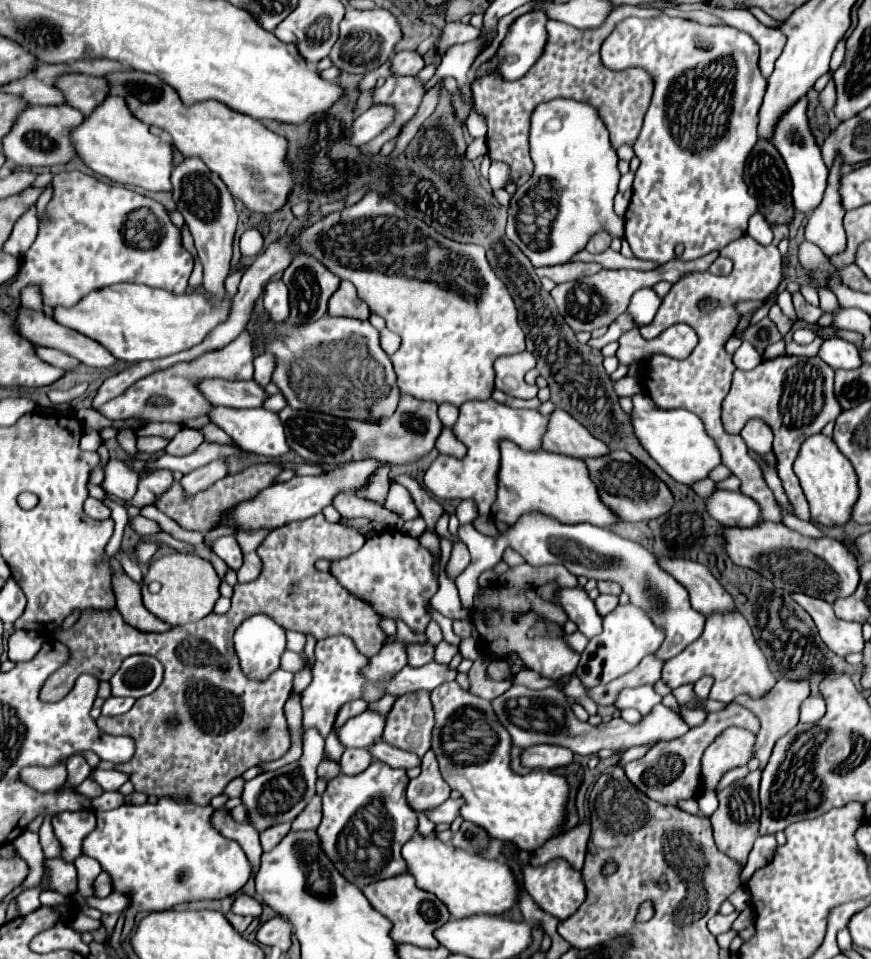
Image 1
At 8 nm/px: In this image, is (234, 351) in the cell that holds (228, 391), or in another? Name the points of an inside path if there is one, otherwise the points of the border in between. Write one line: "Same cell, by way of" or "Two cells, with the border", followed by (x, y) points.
Two cells, with the border (214, 407), (199, 388), (203, 380), (249, 381), (254, 379)

